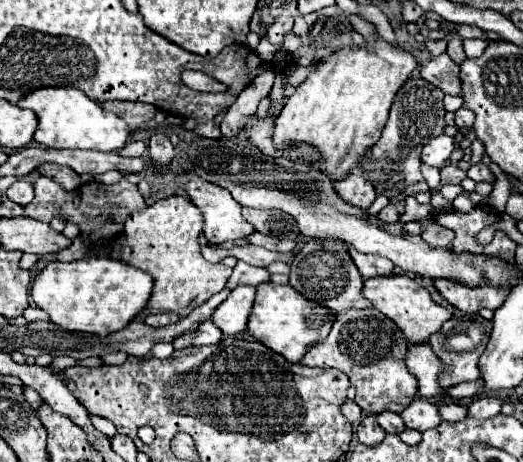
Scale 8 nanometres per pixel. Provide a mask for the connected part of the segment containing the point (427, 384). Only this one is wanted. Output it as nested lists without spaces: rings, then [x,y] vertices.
[[[428,343],[408,345],[406,351],[406,369],[418,379],[418,393],[426,399],[442,399],[444,391],[438,387],[438,373],[442,371],[442,363],[434,355]]]

